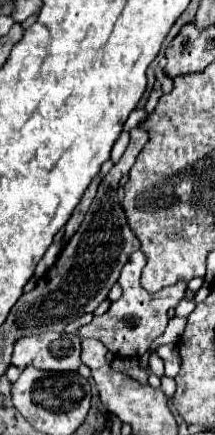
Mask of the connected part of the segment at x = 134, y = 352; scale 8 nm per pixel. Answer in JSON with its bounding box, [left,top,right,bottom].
[78,251,188,357]

